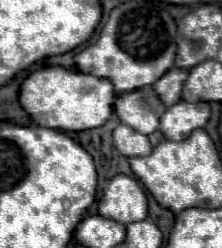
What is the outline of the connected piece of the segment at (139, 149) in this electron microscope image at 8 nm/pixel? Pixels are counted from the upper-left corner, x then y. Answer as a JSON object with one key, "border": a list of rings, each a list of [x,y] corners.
{"border":[[[118,124],[112,136],[114,136],[116,150],[122,156],[126,156],[126,158],[132,158],[132,156],[148,156],[152,152],[152,146],[150,146],[148,136],[132,130],[126,124]]]}

